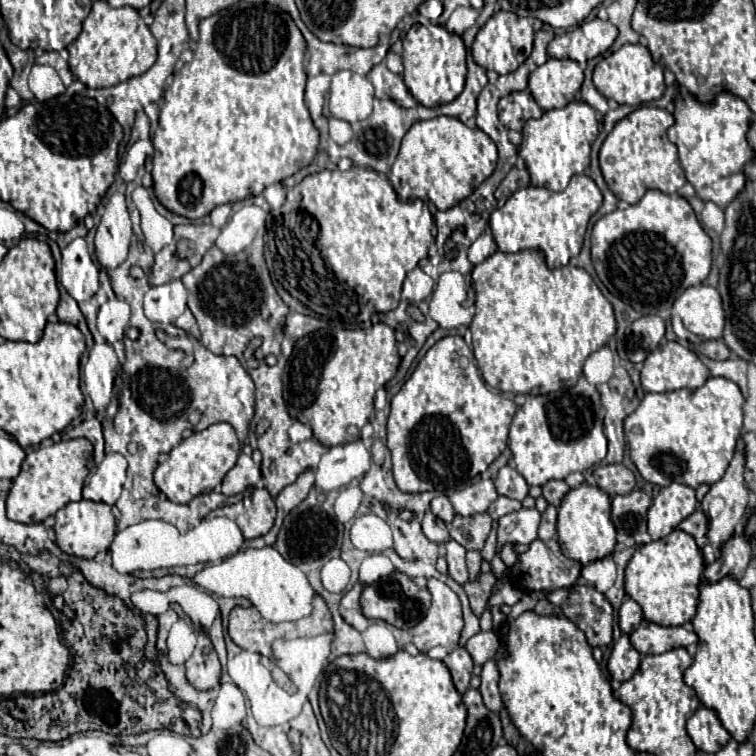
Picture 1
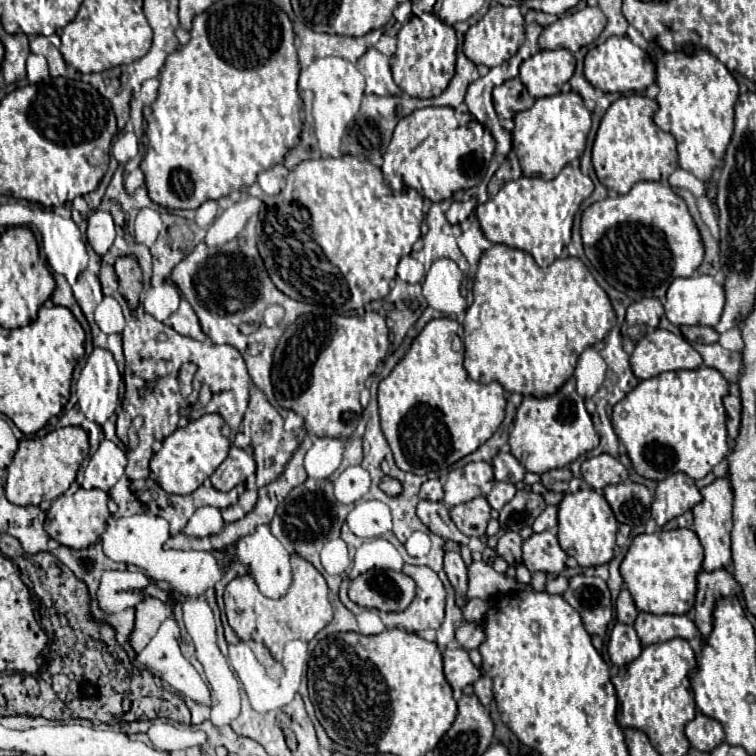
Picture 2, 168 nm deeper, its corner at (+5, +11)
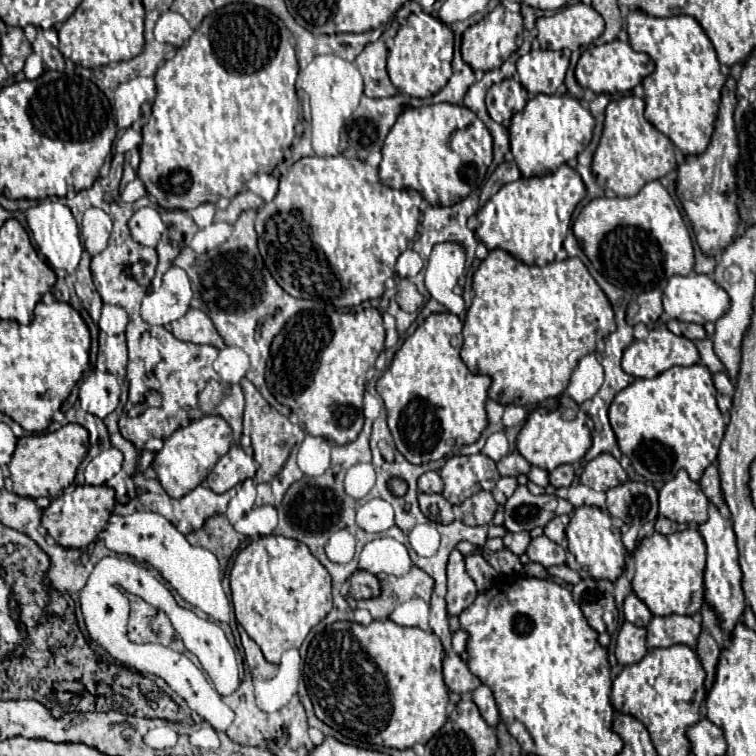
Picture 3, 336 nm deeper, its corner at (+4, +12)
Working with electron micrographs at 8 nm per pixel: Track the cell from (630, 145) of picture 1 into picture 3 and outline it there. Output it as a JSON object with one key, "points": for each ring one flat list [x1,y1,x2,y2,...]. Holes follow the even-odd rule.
{"points":[[626,94,606,106,604,132,592,162,594,180,600,188,606,188,616,196,634,196,644,184,674,172,676,164,674,144,644,118,642,98]]}

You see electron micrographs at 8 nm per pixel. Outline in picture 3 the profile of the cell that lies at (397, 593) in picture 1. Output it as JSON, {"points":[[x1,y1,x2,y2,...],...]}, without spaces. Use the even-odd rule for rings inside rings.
{"points":[[354,572,348,580,350,588,348,588,348,594,354,598,354,600,364,600,364,598,374,598,378,596,380,592,380,582,374,574,370,572]]}

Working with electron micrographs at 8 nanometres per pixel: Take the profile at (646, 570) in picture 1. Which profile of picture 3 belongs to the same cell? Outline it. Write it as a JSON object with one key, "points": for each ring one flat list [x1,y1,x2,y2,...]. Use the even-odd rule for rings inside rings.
{"points":[[686,528,670,536,654,534,638,544,634,556,636,574,632,580,634,594,656,616,684,614,694,616,704,604,704,568,706,568,706,544,696,528]]}

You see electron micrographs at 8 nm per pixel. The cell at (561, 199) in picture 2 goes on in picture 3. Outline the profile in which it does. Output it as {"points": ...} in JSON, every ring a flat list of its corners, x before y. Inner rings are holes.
{"points":[[570,166,558,168,554,174,546,174,540,178,520,178,516,182,504,184,480,210,478,210,478,220,482,228,476,230,478,240,486,244,488,250,500,248,514,256,516,260,528,264,528,266,546,266,548,262,554,260,559,251,563,249,564,238,571,229,572,214,576,204,586,196,586,186,582,184,582,178,578,172]]}

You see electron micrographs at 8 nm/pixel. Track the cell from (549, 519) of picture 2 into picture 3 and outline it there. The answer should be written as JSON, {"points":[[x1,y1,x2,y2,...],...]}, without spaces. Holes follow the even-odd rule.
{"points":[[554,516,554,520,544,528,544,534,556,542,556,544,562,544,564,538,566,538,566,526,568,526,570,518,568,516]]}

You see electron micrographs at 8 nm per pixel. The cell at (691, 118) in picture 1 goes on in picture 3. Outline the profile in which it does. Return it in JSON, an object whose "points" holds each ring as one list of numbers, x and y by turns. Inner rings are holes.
{"points":[[638,8,624,10,624,14,630,46,654,60,654,72,642,80,646,120,658,132,666,134,682,154,702,154,714,130,714,116,726,82,712,42,702,26,686,14,656,18]]}

